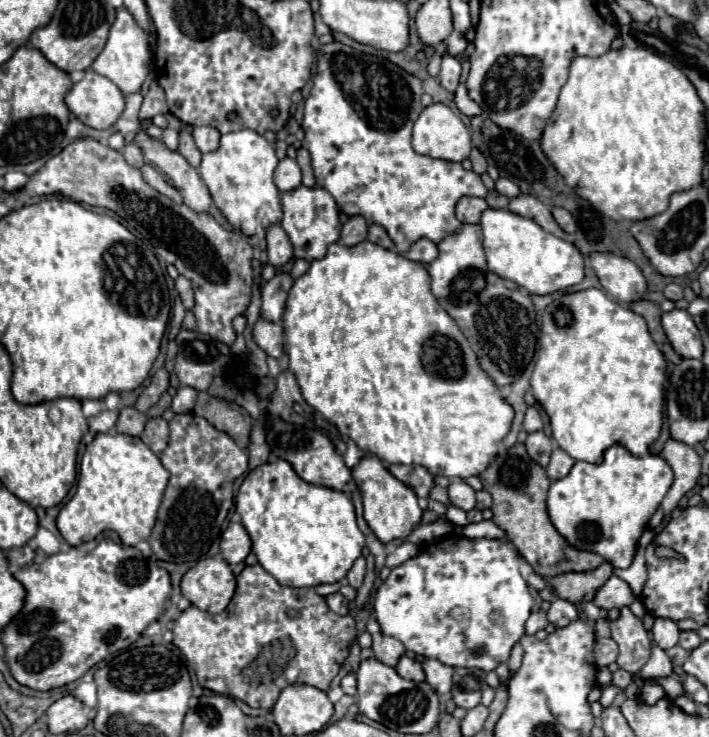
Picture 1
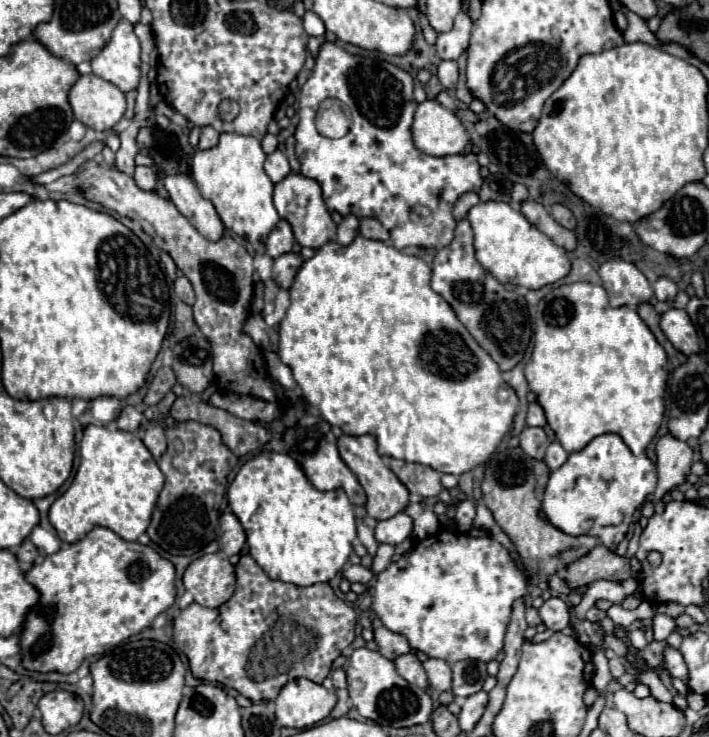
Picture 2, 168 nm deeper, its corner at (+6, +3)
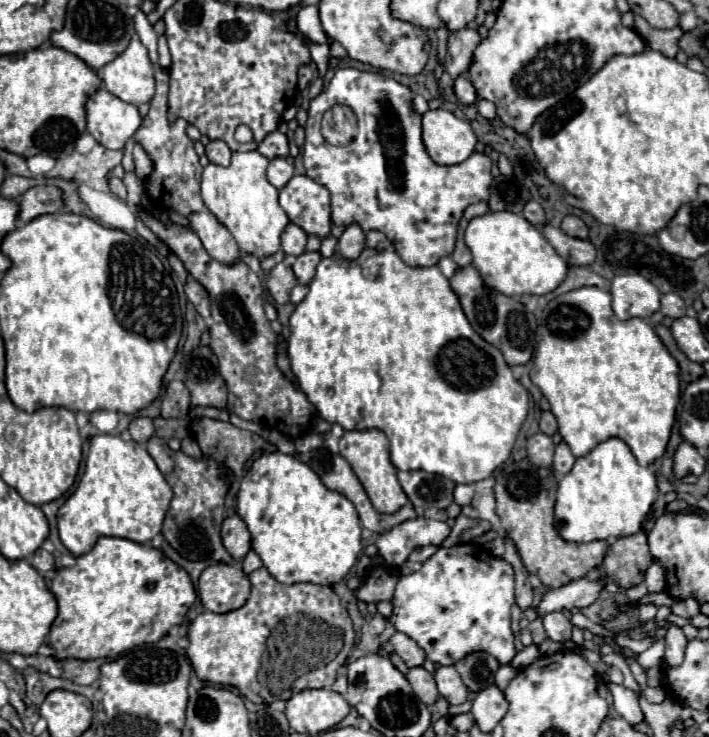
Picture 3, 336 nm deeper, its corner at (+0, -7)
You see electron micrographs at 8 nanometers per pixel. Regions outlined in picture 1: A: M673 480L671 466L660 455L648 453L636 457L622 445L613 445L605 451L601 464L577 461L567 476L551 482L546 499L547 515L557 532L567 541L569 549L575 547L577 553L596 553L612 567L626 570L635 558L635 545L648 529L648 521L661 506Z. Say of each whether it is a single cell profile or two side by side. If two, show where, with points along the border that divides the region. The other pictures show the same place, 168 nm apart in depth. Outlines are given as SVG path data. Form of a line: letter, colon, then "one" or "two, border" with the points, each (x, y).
A: one

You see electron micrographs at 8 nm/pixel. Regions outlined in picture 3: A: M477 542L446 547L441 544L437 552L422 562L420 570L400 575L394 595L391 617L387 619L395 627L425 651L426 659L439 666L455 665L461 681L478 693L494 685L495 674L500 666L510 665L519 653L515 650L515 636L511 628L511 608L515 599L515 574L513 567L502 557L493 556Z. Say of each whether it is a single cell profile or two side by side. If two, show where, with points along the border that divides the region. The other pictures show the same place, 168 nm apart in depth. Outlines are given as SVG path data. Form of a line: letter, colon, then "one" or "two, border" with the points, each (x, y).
A: two, border (453, 664), (469, 653), (484, 651), (488, 652), (500, 665)

